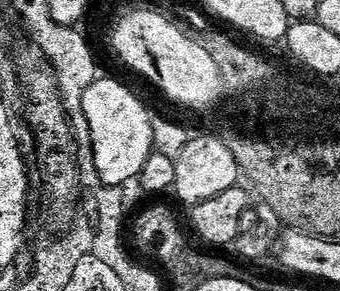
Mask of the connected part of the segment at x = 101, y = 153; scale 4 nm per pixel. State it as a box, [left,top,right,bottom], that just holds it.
[85,78,155,189]

